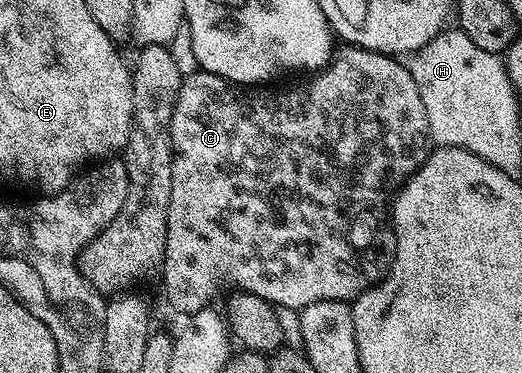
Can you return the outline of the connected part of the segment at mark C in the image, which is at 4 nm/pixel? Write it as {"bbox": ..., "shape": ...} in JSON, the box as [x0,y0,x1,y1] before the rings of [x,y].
{"bbox":[161,44,429,316],"shape":[[[343,44],[332,53],[331,61],[323,67],[322,70],[312,73],[311,78],[304,86],[295,86],[292,90],[279,90],[276,94],[266,94],[263,88],[244,88],[233,82],[226,82],[221,76],[210,74],[207,70],[196,69],[195,74],[188,73],[183,79],[179,95],[177,96],[177,104],[173,108],[173,124],[171,125],[171,143],[173,144],[173,152],[175,159],[173,160],[173,188],[169,192],[169,212],[167,213],[167,239],[165,240],[165,252],[163,253],[163,265],[161,267],[161,275],[163,274],[163,286],[167,289],[167,298],[171,301],[171,306],[175,310],[180,310],[184,316],[196,314],[198,310],[208,309],[212,305],[211,302],[218,296],[219,290],[223,290],[226,286],[235,286],[236,291],[244,294],[256,294],[271,303],[272,306],[284,306],[285,308],[293,308],[294,310],[304,310],[309,304],[314,302],[347,302],[354,300],[359,295],[364,294],[370,286],[376,286],[378,282],[383,281],[387,276],[387,271],[391,268],[391,262],[395,258],[395,231],[392,230],[389,221],[389,199],[398,191],[401,183],[410,178],[416,170],[422,166],[423,161],[427,159],[429,153],[429,137],[427,132],[427,122],[425,107],[421,104],[420,93],[414,83],[410,69],[406,65],[403,66],[398,57],[390,54],[378,54],[372,50],[362,50],[359,46]]]}

